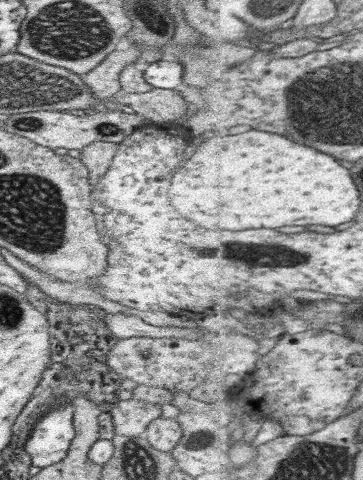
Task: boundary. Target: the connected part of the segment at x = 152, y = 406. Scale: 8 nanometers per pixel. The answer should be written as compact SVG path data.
M118 400L110 412L114 434L128 437L142 436L145 427L160 416L159 407L159 403L142 400Z

